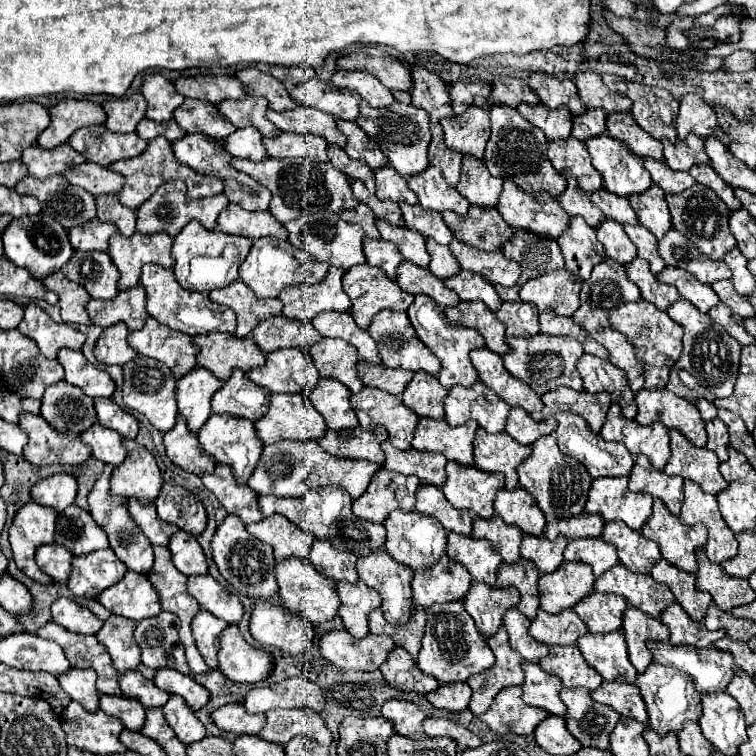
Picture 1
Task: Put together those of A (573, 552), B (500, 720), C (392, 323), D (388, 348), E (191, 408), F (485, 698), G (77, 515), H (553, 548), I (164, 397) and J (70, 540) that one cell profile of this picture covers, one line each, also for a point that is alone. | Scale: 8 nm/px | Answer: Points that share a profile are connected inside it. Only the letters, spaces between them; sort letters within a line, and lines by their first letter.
A
B
C D
E
F
G J
H
I

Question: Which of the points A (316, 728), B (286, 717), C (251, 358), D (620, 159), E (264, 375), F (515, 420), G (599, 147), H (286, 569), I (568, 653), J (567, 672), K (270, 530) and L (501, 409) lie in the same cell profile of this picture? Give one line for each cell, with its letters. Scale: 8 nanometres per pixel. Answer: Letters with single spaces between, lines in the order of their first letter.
A B
C
D G
E
F
H
I J
K
L

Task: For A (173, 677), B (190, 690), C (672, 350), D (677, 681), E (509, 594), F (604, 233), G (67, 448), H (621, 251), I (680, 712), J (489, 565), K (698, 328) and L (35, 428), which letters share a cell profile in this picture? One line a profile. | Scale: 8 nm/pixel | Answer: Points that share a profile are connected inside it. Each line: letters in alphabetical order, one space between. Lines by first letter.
A B
C
D I
E
F H
G L
J
K

